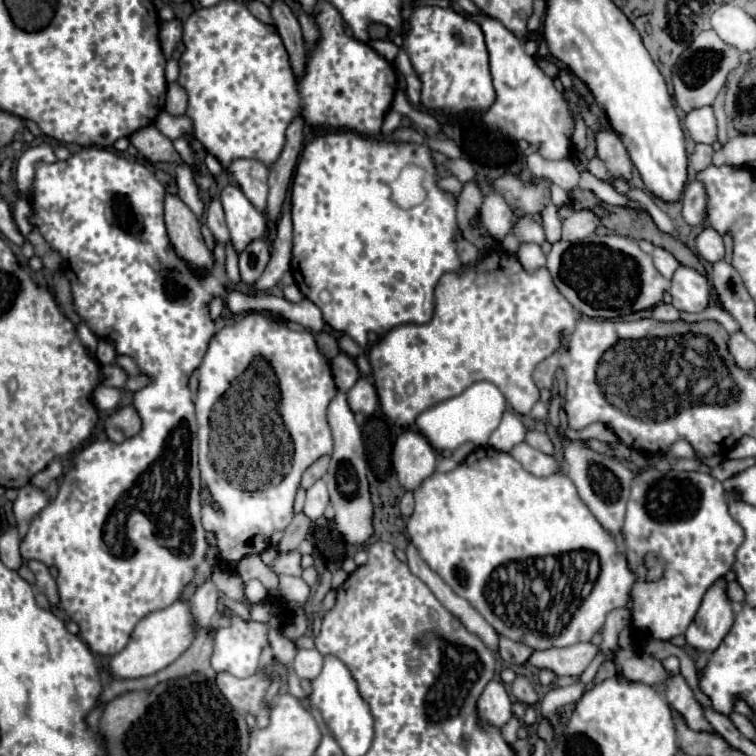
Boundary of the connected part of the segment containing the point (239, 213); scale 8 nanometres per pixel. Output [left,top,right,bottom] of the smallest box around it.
[221,185,267,251]

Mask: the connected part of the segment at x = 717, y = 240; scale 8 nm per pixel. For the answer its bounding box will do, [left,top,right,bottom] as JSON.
[697,227,723,263]

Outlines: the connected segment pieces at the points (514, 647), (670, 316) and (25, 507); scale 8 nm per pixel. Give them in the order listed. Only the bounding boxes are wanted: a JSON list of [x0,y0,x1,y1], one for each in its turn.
[[499,635,531,665],[653,303,679,321],[13,483,47,539]]

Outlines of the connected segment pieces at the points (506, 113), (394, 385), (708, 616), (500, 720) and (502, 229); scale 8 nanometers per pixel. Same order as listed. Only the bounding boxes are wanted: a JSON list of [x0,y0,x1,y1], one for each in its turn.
[[465,13,573,159],[369,251,577,427],[685,577,733,651],[477,681,513,729],[481,191,511,241]]

